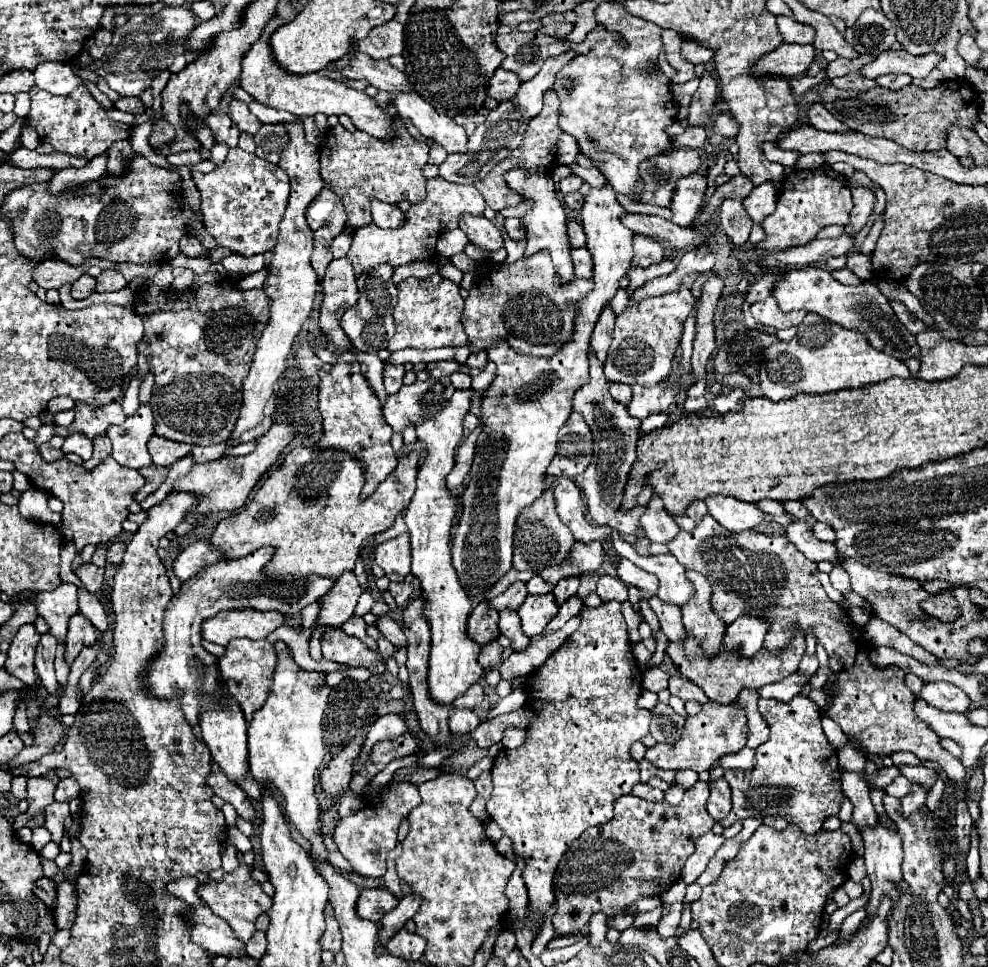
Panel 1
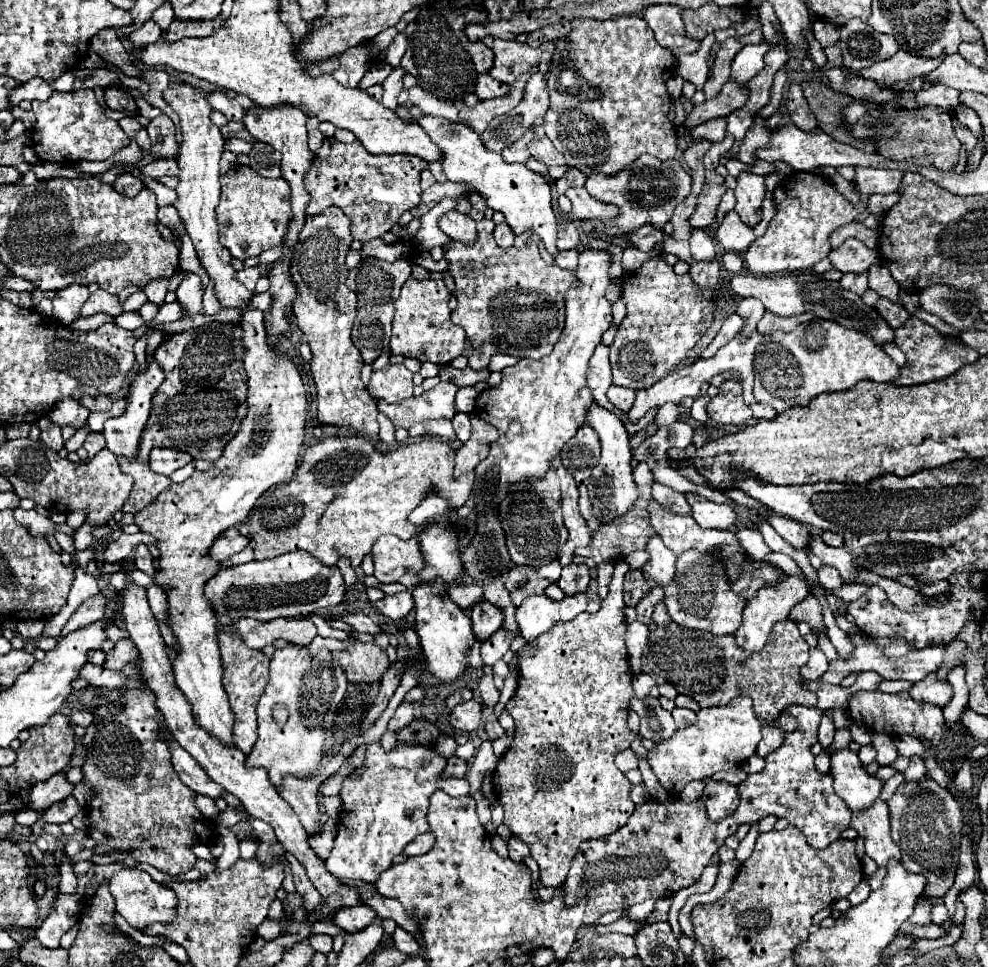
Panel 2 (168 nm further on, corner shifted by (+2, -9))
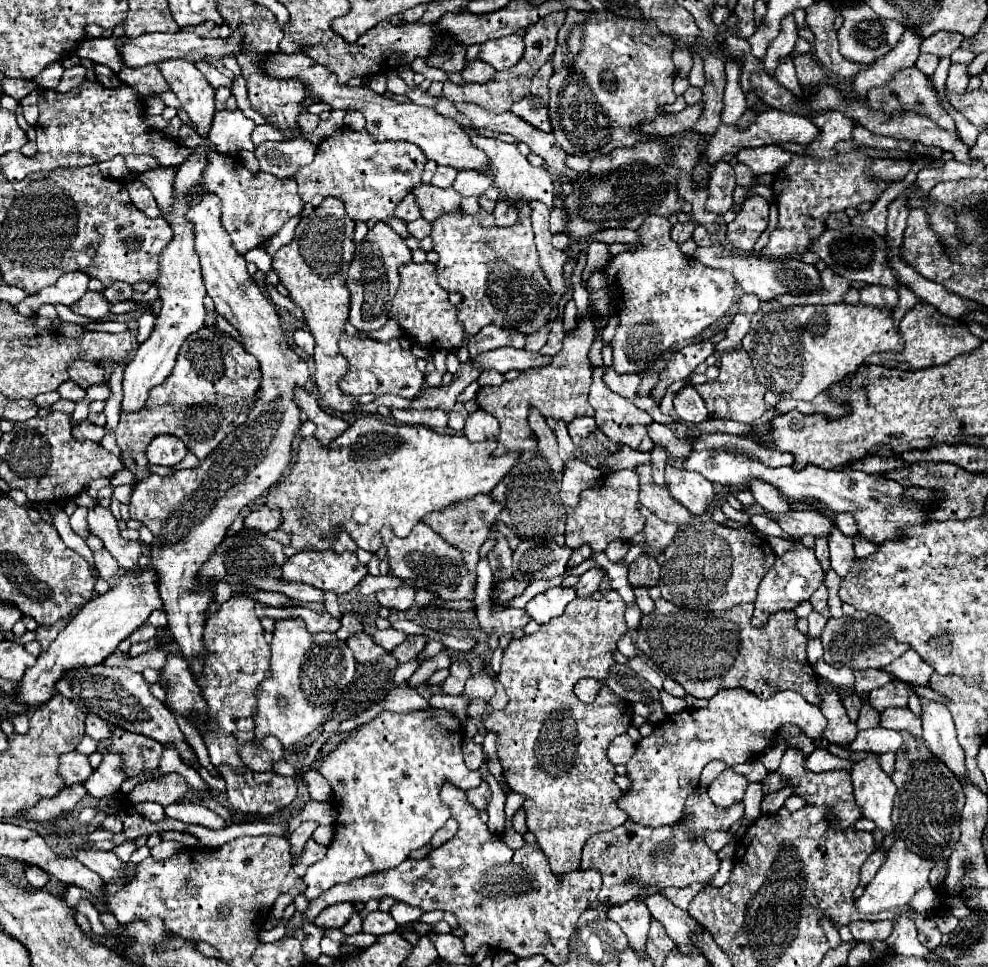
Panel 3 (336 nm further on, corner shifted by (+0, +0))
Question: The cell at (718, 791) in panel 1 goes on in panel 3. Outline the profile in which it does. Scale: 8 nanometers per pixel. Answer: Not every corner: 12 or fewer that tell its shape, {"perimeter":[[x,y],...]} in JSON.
{"perimeter":[[725,768],[707,788],[717,806],[743,800],[747,780]]}

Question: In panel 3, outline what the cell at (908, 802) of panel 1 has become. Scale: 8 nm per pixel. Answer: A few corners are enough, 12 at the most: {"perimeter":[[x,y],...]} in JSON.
{"perimeter":[[889,708],[880,726],[909,730],[922,741],[922,721],[909,708]]}

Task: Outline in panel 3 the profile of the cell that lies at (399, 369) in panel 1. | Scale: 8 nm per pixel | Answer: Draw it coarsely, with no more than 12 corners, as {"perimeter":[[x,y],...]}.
{"perimeter":[[343,332],[347,396],[413,398],[417,356],[399,340]]}

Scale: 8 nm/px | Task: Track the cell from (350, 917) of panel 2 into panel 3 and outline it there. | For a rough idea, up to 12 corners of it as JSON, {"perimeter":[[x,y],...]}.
{"perimeter":[[333,904],[315,918],[319,928],[341,928],[353,904]]}

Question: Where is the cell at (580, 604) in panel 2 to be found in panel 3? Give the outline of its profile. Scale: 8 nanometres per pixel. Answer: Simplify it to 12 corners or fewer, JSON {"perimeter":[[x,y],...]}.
{"perimeter":[[587,570],[577,588],[579,598],[591,596],[599,590],[603,570]]}

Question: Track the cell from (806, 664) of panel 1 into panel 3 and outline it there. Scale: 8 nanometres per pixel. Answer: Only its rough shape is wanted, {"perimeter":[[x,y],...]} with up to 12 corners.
{"perimeter":[[815,610],[807,616],[809,636],[819,638],[827,618]]}

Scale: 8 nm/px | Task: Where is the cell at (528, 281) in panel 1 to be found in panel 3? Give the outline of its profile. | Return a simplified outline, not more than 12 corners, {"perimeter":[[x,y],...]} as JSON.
{"perimeter":[[439,216],[437,284],[485,324],[545,326],[551,286],[529,218]]}

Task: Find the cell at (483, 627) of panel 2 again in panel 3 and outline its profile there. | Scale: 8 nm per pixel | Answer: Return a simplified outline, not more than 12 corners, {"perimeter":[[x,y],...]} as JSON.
{"perimeter":[[503,580],[495,586],[495,602],[519,596],[529,582]]}

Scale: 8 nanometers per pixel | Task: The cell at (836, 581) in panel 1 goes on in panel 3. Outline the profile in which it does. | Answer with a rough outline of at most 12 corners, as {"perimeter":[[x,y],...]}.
{"perimeter":[[825,538],[815,540],[815,552],[823,570],[829,570],[829,548]]}

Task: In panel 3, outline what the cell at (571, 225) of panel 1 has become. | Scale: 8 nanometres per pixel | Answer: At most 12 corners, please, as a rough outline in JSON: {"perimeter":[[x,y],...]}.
{"perimeter":[[551,210],[551,226],[549,230],[561,232],[567,220],[565,210]]}

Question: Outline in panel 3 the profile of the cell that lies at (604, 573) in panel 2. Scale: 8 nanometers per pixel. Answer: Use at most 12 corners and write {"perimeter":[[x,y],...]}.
{"perimeter":[[623,540],[611,542],[605,550],[611,560],[623,560],[629,544]]}

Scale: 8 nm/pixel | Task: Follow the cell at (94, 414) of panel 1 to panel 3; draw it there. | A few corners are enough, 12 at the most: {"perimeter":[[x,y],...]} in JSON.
{"perimeter":[[71,362],[67,372],[81,388],[101,384],[103,368],[85,362]]}

